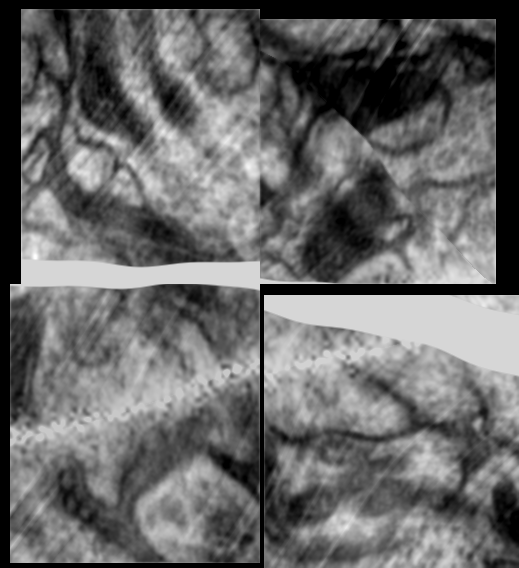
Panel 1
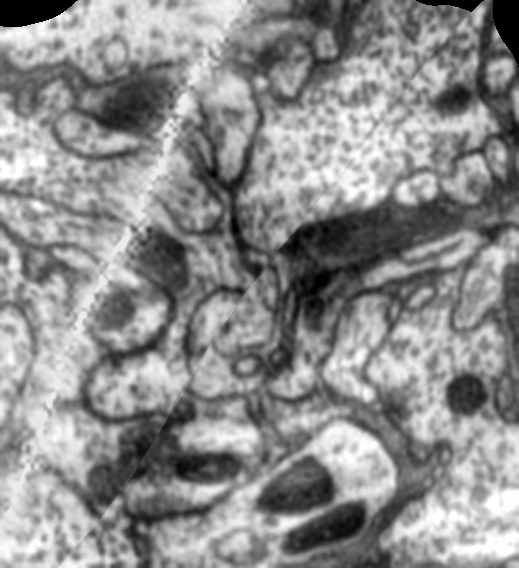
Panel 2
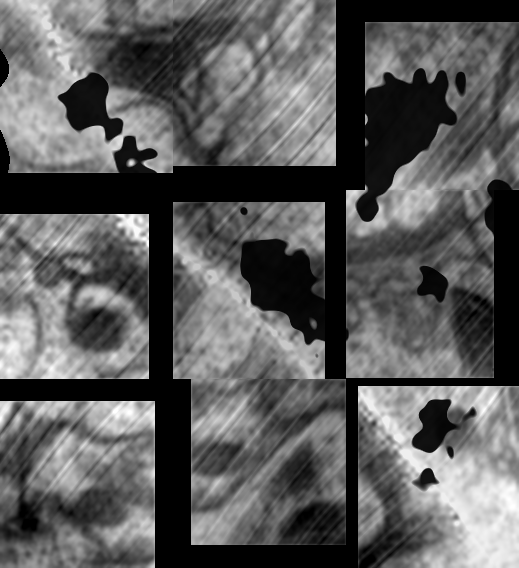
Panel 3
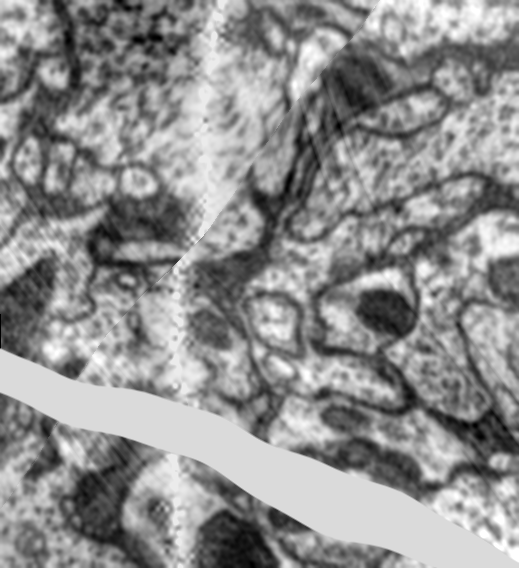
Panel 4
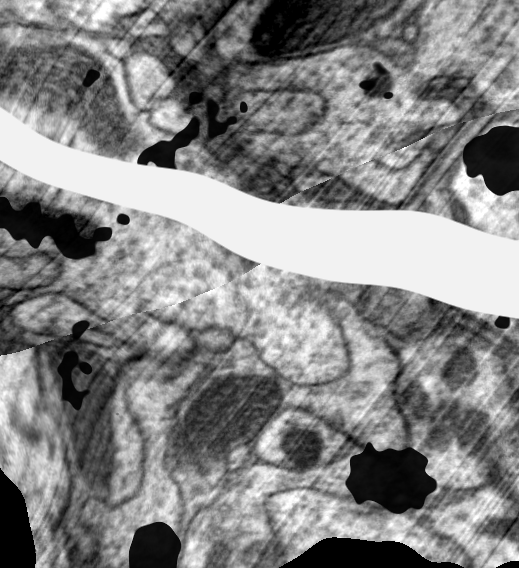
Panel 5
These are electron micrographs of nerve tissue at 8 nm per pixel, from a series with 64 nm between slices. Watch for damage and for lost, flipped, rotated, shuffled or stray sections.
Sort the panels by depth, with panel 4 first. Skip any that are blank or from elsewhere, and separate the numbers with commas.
4, 2, 3, 1, 5

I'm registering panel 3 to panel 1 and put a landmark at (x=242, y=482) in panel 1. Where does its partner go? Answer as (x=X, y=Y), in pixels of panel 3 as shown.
(x=287, y=438)

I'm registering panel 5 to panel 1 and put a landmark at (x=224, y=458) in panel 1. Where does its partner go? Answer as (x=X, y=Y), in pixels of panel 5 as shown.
(x=449, y=202)

